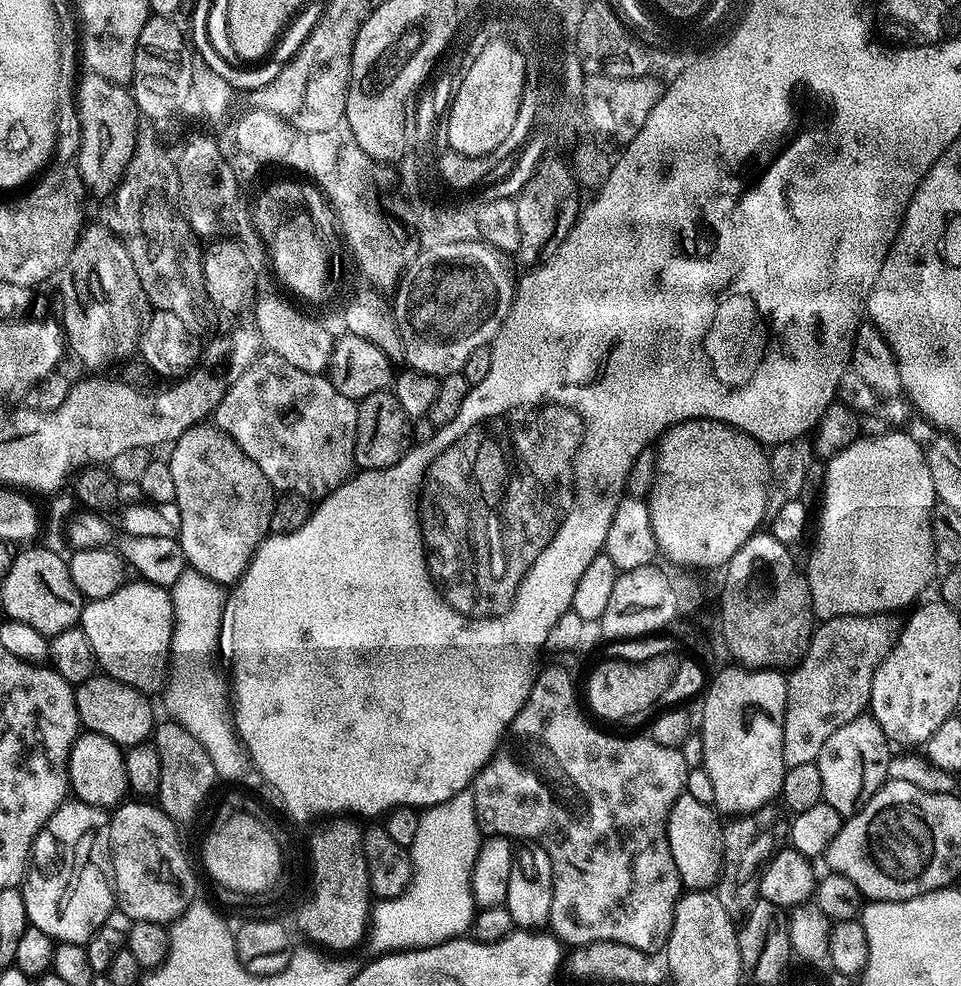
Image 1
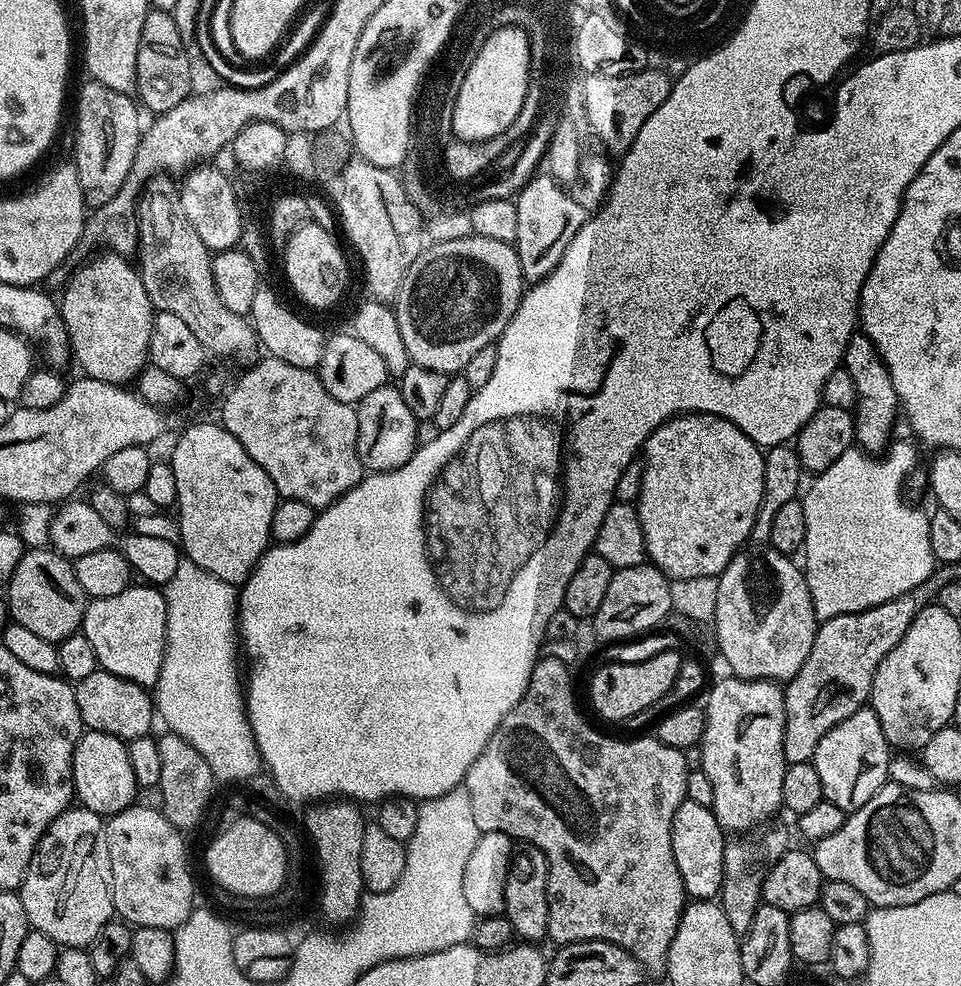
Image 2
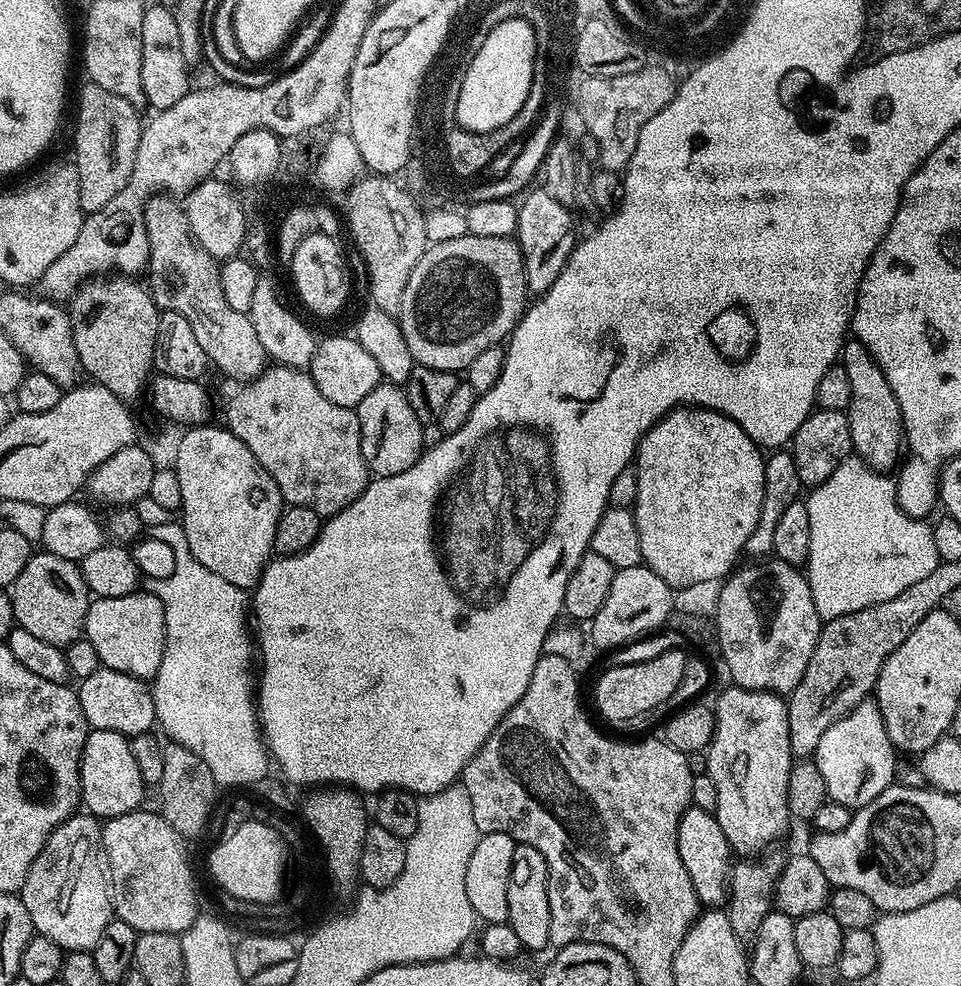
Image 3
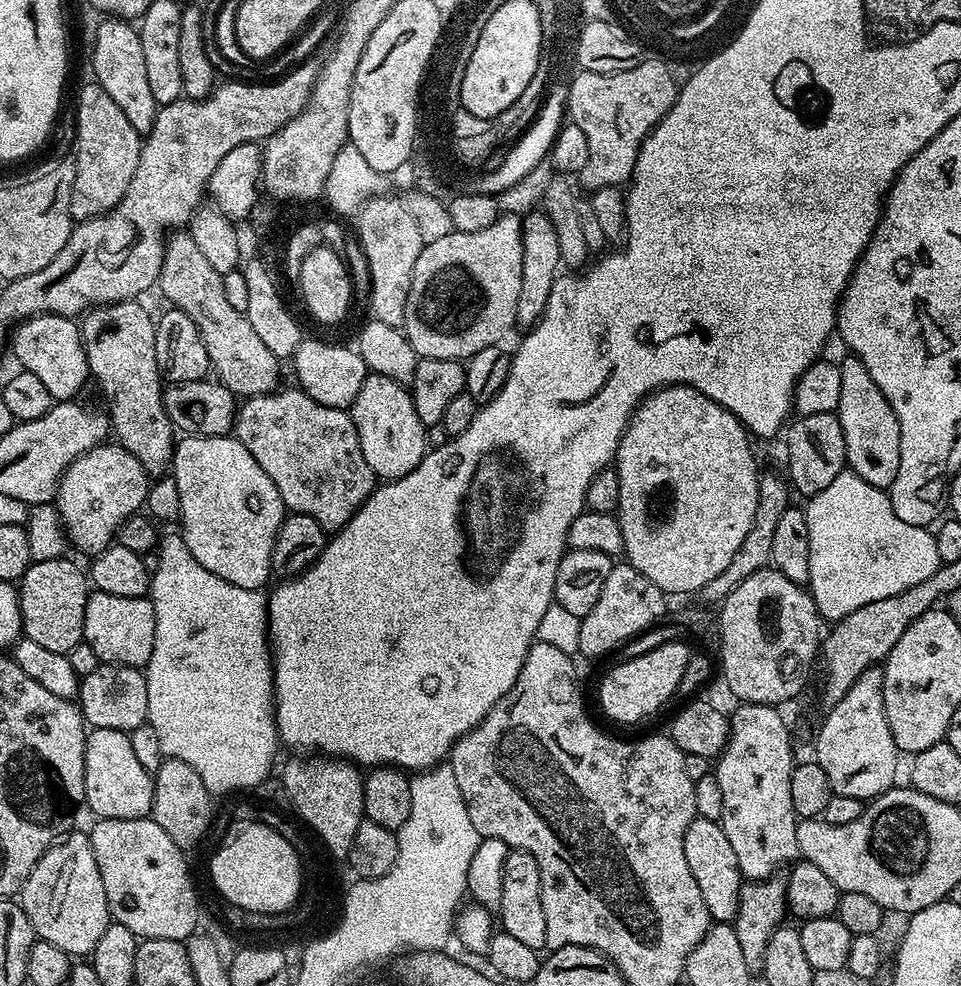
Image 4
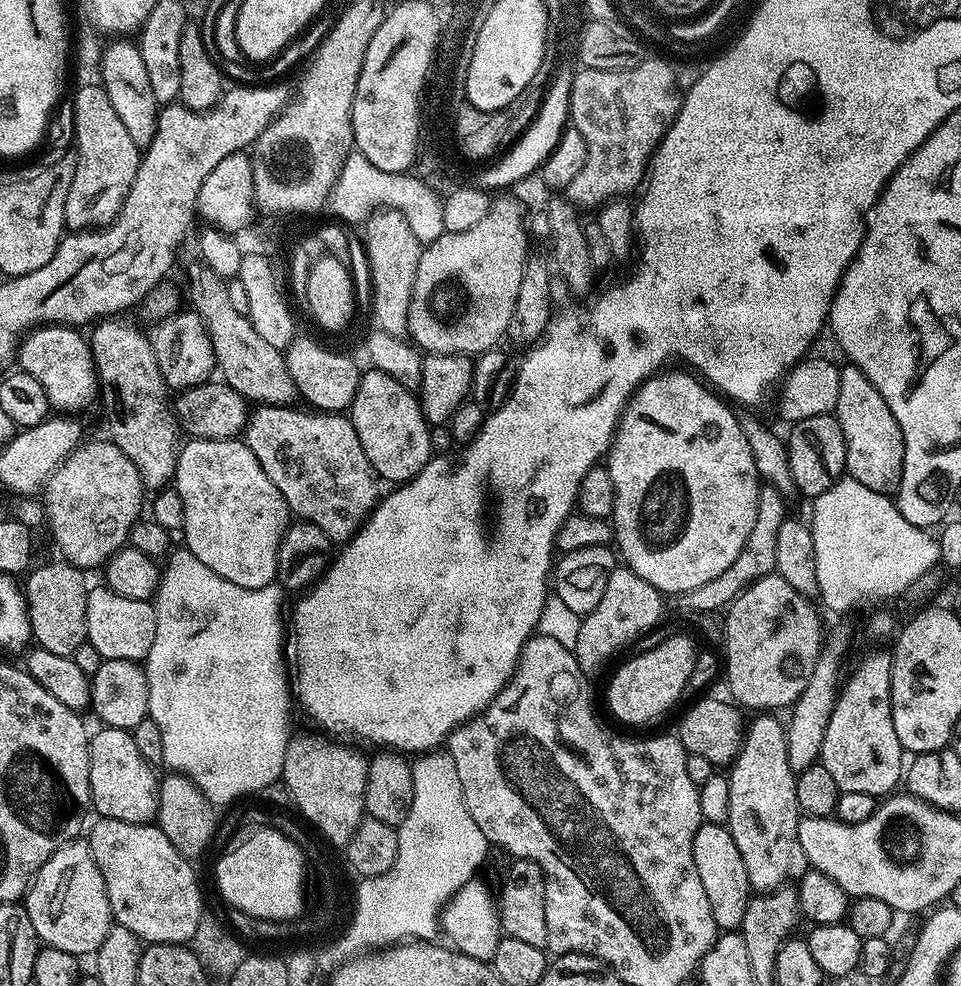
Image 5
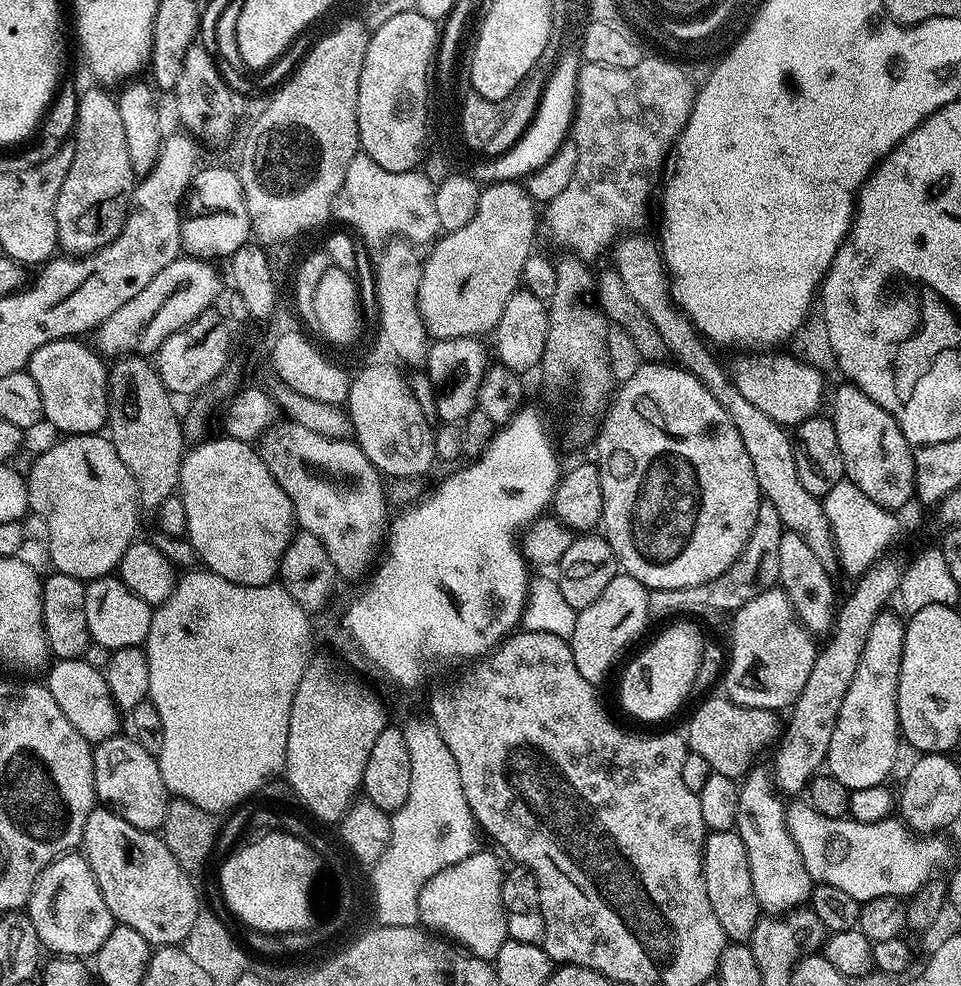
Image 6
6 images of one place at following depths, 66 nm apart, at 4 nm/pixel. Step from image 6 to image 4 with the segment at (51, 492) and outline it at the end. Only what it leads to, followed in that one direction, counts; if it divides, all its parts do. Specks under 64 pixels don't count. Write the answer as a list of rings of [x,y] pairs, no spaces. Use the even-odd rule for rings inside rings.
[[[118,442],[97,444],[90,451],[80,455],[64,472],[64,477],[60,479],[60,485],[56,487],[54,497],[56,511],[59,513],[71,547],[85,552],[88,558],[107,550],[117,539],[117,532],[128,517],[139,513],[145,507],[149,483],[150,474],[144,469],[142,462],[138,462],[138,458],[134,458],[134,454],[130,454],[130,450],[126,450]]]

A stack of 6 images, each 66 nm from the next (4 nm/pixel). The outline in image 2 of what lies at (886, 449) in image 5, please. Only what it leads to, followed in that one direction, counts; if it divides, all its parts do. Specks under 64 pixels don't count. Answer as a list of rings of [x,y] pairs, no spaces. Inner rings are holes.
[[[854,334],[848,339],[842,368],[853,379],[858,397],[854,409],[855,443],[869,454],[879,453],[881,450],[887,449],[893,439],[892,427],[896,424],[896,412],[898,416],[896,391],[892,385],[888,367],[884,364],[880,351],[874,346],[874,342],[869,336]]]

